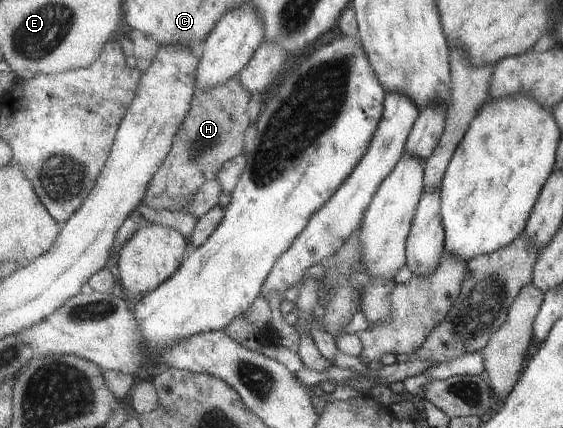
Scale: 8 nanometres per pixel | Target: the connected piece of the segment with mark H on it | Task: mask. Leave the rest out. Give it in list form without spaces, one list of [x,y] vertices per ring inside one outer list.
[[[240,74],[233,77],[225,85],[202,90],[197,88],[194,93],[192,108],[185,118],[184,124],[175,137],[172,152],[169,153],[160,171],[149,184],[148,192],[143,203],[151,209],[168,209],[169,211],[184,211],[192,203],[192,197],[196,196],[200,189],[210,181],[217,180],[220,169],[234,157],[243,154],[245,149],[245,131],[251,125],[251,119],[247,118],[245,111],[251,104],[251,92],[244,88],[240,82]]]

